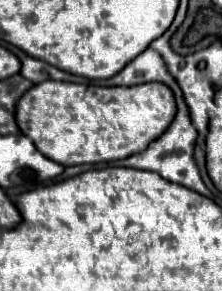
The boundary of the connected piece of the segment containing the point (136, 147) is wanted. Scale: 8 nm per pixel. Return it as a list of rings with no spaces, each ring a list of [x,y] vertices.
[[[48,79],[26,91],[16,105],[22,133],[36,143],[40,153],[62,165],[126,159],[156,141],[170,127],[174,115],[174,93],[164,83],[96,87]]]

